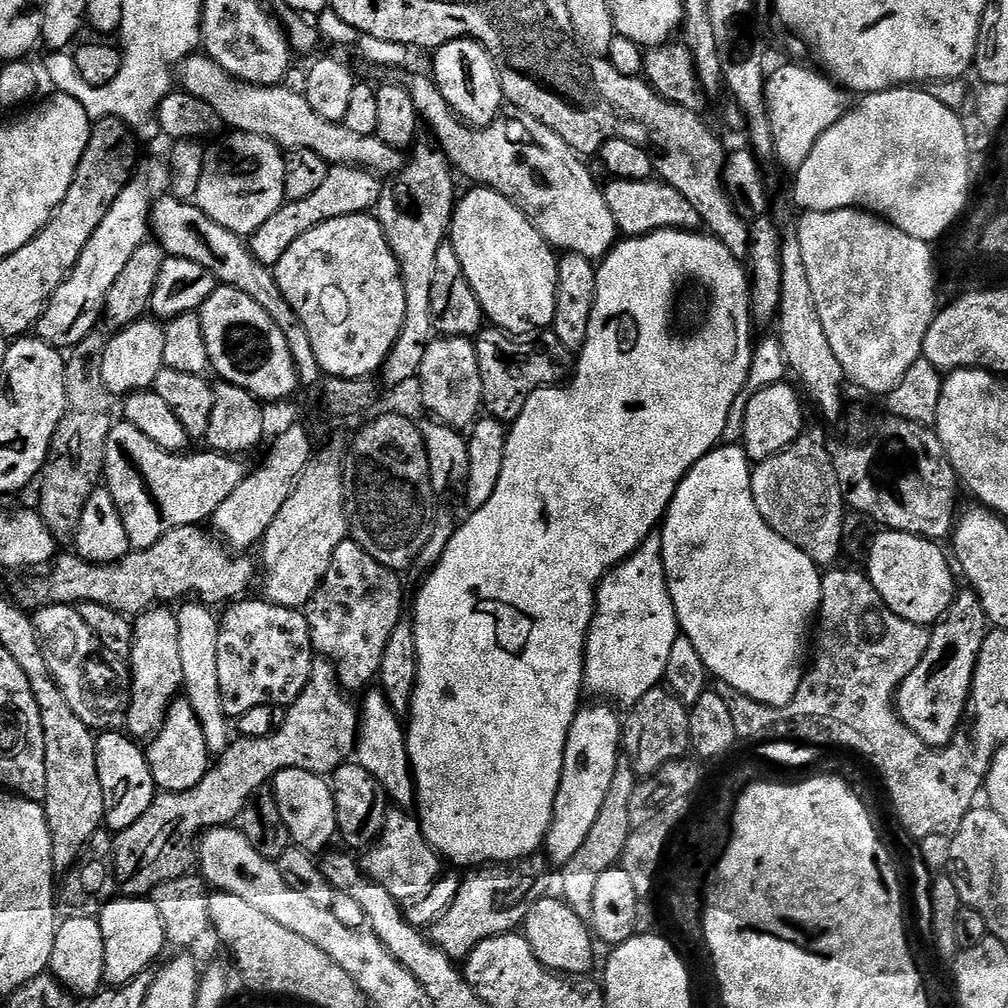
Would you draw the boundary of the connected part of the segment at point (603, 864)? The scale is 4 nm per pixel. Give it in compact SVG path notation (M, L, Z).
M626 758L621 759L620 765L614 770L614 779L610 782L610 790L602 801L602 810L598 810L598 818L590 829L590 835L578 854L570 858L570 862L562 865L564 872L560 876L560 888L564 903L570 905L574 914L588 918L591 917L594 906L594 890L598 887L598 878L606 874L606 870L617 867L621 863L628 840L632 837L634 829L630 824L630 798L638 783L636 771Z

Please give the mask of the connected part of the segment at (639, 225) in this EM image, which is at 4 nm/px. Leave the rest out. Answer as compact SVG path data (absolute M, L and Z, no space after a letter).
M609 179L603 185L606 206L610 206L610 214L614 214L614 222L619 235L624 238L651 236L667 228L676 228L679 232L692 234L701 227L698 210L679 190L674 190L664 180L617 180Z

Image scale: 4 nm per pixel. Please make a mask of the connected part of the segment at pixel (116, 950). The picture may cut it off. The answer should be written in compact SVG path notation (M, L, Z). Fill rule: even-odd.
M125 896L113 898L100 909L98 919L102 926L102 946L106 950L104 962L104 983L120 988L149 971L152 963L166 948L162 918L151 898ZM120 899L120 900L119 900Z

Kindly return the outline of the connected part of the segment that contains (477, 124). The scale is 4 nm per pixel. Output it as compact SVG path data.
M452 40L435 49L430 75L436 81L442 98L450 102L454 111L474 128L484 128L501 115L506 101L496 63L490 53L476 40Z

